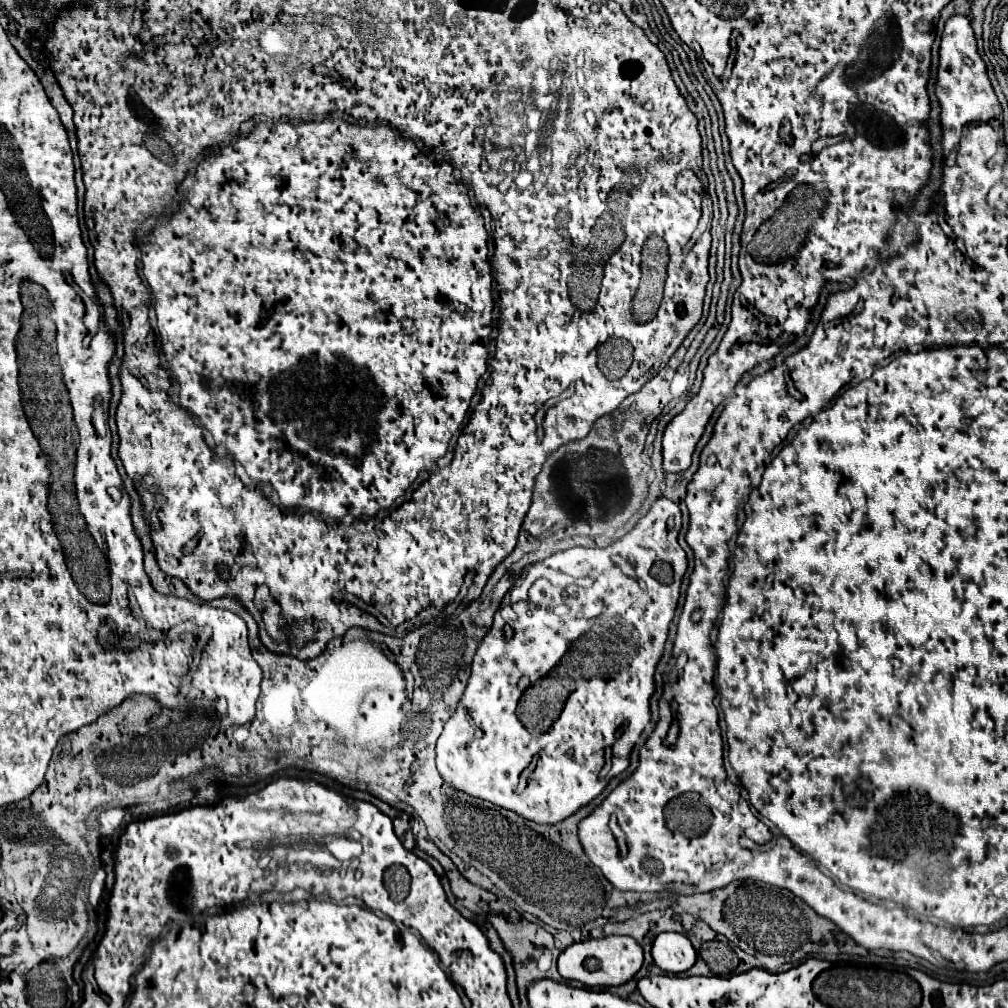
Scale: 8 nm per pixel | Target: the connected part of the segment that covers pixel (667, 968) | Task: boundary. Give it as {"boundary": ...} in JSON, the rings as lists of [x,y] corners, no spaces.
{"boundary":[[[661,933],[653,943],[653,961],[665,973],[683,973],[697,961],[697,951],[687,935]]]}

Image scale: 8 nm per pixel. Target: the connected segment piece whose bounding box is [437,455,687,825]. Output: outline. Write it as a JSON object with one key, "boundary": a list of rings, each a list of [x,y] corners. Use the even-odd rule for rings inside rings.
{"boundary":[[[640,456],[635,459],[623,459],[625,473],[627,473],[625,465],[631,465],[631,461],[635,461],[635,469],[633,469],[635,475],[627,473],[629,483],[633,485],[631,485],[629,503],[623,507],[623,511],[605,518],[574,519],[561,507],[561,511],[565,513],[565,527],[587,527],[587,535],[567,535],[563,531],[563,539],[607,537],[611,539],[611,543],[605,549],[585,549],[585,547],[576,547],[581,545],[575,545],[573,549],[551,553],[549,557],[545,557],[545,561],[541,559],[541,562],[528,566],[526,571],[540,572],[540,578],[530,588],[528,599],[513,605],[517,617],[509,623],[515,629],[509,641],[503,641],[503,619],[499,613],[495,613],[493,625],[483,637],[473,657],[471,677],[465,687],[465,693],[455,713],[445,723],[445,729],[437,741],[437,769],[453,789],[465,791],[471,797],[491,801],[493,805],[499,805],[503,809],[511,809],[529,821],[551,825],[567,819],[577,809],[585,807],[607,787],[607,783],[613,777],[627,771],[631,749],[635,747],[639,735],[651,721],[649,699],[655,693],[655,667],[663,657],[663,647],[669,637],[669,625],[675,615],[675,607],[679,599],[681,579],[687,571],[685,551],[677,543],[681,531],[681,511],[675,503],[663,497],[655,501],[651,511],[639,523],[637,521],[632,528],[633,531],[630,530],[623,537],[617,537],[617,531],[625,527],[639,513],[648,494],[647,480],[641,481],[637,474],[636,464],[637,461],[641,461]],[[626,562],[633,565],[633,569],[637,569],[637,573],[633,573],[637,575],[637,579],[625,575],[619,569],[618,566],[626,566]],[[605,617],[621,617],[625,621],[617,627],[611,625],[605,627],[603,625]],[[571,645],[575,645],[571,655],[573,661],[571,673],[573,673],[573,681],[577,681],[575,689],[565,697],[563,711],[559,719],[549,727],[549,731],[541,735],[531,735],[517,717],[517,705],[521,699],[521,691],[517,683],[521,675],[529,675],[531,683],[537,683],[539,679],[547,677],[548,673],[561,663],[565,651],[571,651]],[[605,749],[611,749],[609,769],[605,767],[607,765]]]}

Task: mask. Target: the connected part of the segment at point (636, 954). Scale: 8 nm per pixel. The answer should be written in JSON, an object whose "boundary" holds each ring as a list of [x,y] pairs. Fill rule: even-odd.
{"boundary":[[[609,935],[603,939],[589,939],[569,945],[559,955],[559,973],[563,979],[575,979],[585,983],[587,987],[609,987],[627,983],[643,965],[643,949],[641,945],[627,935]]]}

